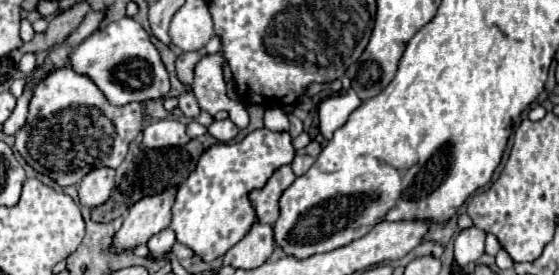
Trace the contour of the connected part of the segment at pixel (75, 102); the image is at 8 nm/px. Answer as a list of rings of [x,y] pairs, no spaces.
[[[70,66],[56,70],[54,74],[46,76],[34,90],[30,100],[30,114],[26,126],[16,134],[16,150],[20,156],[38,172],[46,174],[56,180],[58,186],[66,188],[72,184],[80,184],[80,180],[92,172],[94,168],[118,168],[126,158],[130,142],[142,132],[144,112],[140,104],[126,104],[126,106],[110,106],[104,94],[90,82],[90,78],[82,78],[82,74],[74,74]]]

